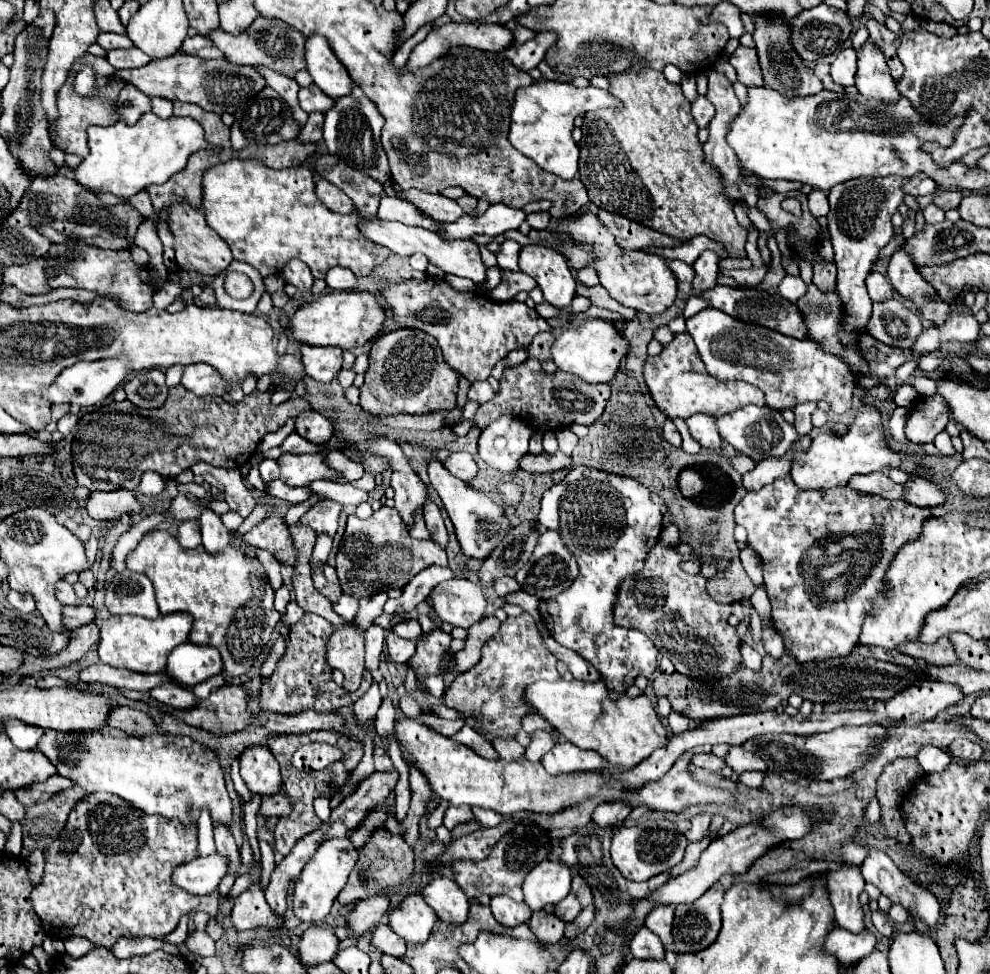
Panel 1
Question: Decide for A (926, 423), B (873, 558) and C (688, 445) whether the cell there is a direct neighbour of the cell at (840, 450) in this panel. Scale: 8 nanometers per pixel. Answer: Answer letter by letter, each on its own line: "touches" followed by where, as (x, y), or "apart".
A: apart
B: touches (814, 488)
C: apart

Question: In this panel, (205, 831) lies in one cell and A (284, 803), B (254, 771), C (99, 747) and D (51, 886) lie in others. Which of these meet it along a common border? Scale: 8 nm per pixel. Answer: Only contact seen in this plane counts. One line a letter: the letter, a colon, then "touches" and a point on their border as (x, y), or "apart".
A: apart
B: apart
C: touches (208, 815)
D: touches (197, 842)

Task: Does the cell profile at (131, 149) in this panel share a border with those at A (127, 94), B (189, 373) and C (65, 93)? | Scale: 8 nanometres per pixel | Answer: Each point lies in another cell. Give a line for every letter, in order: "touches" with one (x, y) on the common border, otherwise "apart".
A: touches (136, 122)
B: apart
C: touches (90, 127)

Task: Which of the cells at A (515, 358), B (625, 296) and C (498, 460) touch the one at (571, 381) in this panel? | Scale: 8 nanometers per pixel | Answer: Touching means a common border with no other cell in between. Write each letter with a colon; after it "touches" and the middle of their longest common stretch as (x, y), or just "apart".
A: touches (517, 365)
B: apart
C: touches (513, 416)

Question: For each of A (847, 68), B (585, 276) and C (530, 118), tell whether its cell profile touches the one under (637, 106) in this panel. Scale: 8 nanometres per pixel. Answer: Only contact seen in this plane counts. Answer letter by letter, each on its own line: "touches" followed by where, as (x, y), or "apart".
A: apart
B: apart
C: touches (606, 107)

